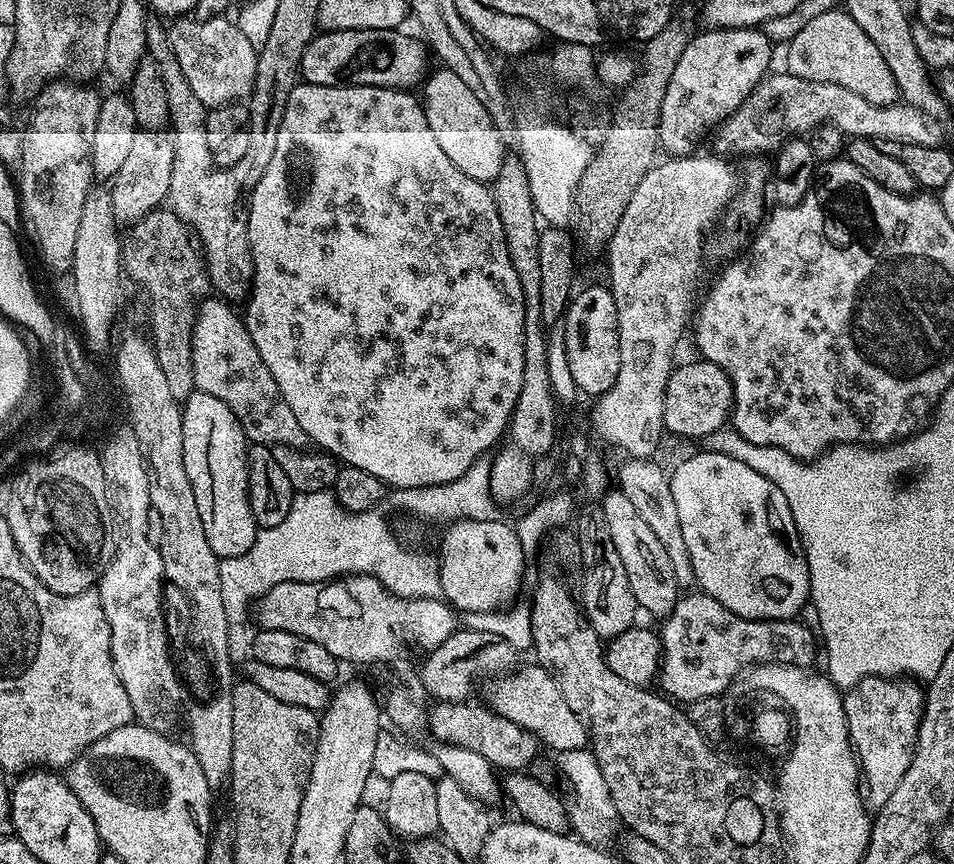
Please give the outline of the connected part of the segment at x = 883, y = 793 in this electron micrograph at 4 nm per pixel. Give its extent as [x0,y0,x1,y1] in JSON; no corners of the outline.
[843,676,925,810]

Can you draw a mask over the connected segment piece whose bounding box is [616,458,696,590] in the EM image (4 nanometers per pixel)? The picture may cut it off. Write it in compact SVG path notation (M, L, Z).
M624 458L616 468L616 480L620 483L617 484L618 490L630 498L630 502L638 509L638 514L649 524L650 530L654 530L658 542L662 542L666 555L670 557L681 589L688 590L693 587L696 575L688 557L686 541L682 539L682 525L678 522L678 506L674 503L672 481L666 468L664 472L663 466L654 461L652 458Z

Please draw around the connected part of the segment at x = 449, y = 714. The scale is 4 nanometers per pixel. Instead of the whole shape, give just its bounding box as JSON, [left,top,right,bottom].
[430,702,538,770]

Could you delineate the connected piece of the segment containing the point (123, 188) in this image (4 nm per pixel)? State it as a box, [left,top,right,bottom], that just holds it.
[110,130,174,226]

